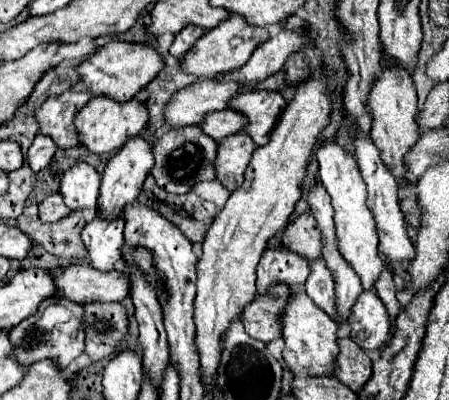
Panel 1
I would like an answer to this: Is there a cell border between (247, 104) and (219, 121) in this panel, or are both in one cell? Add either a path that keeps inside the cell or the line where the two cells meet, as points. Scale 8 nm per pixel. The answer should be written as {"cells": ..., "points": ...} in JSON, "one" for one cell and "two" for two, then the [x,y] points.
{"cells":"two","points":[[230,108],[236,110],[236,112],[240,111],[240,114],[244,114],[250,121],[245,132]]}

